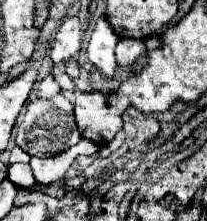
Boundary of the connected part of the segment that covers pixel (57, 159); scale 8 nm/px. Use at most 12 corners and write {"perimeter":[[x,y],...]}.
{"perimeter":[[82,138],[54,158],[32,158],[38,184],[64,178],[80,154],[94,154],[100,146]]}

